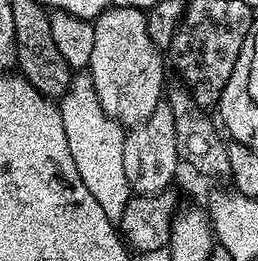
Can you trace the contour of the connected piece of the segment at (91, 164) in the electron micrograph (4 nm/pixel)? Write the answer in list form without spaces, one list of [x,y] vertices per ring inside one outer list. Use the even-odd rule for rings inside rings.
[[[88,74],[73,75],[66,94],[59,97],[58,107],[62,114],[62,127],[66,130],[66,146],[74,157],[74,166],[78,166],[78,175],[86,182],[86,190],[94,194],[98,206],[106,218],[119,222],[126,202],[133,195],[132,187],[126,182],[126,169],[122,163],[122,146],[126,128],[107,116],[95,94],[94,82]]]

